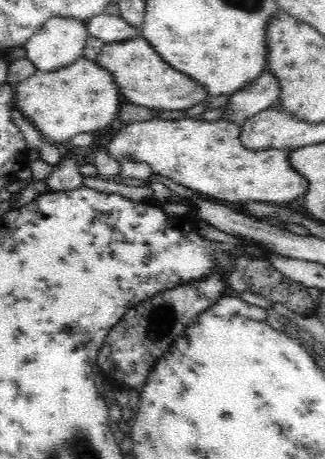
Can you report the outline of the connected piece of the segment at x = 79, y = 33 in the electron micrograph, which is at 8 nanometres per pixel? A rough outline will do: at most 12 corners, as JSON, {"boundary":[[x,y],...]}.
{"boundary":[[49,18],[23,48],[37,70],[82,58],[87,22]]}

